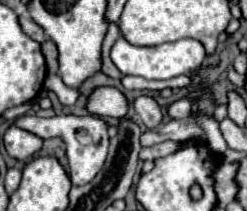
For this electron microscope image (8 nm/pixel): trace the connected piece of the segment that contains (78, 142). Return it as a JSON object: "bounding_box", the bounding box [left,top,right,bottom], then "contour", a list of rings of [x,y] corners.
{"bounding_box":[16,114,108,184],"contour":[[[58,114],[52,118],[40,118],[40,116],[22,116],[16,120],[16,124],[40,138],[60,138],[66,144],[66,156],[68,156],[68,168],[70,168],[70,180],[72,184],[88,184],[104,166],[108,156],[108,124],[104,118],[86,114],[86,116],[74,116],[74,114]]]}

